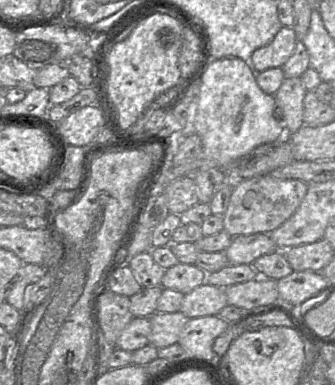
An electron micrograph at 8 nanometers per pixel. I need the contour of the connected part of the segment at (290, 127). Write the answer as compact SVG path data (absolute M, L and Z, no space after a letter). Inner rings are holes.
M300 77L285 78L274 94L276 106L283 112L285 134L292 134L304 126L304 98L307 93Z

